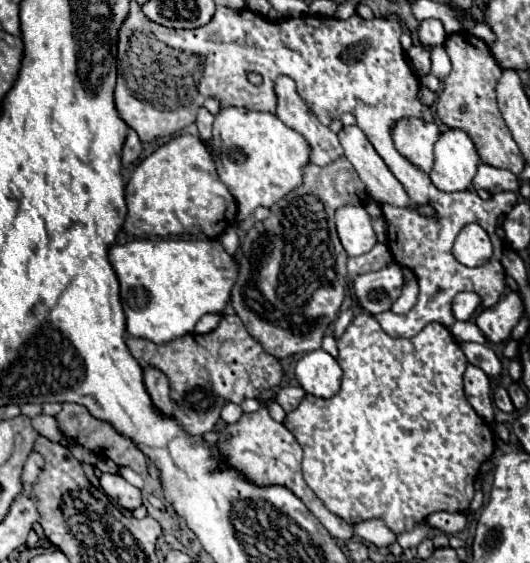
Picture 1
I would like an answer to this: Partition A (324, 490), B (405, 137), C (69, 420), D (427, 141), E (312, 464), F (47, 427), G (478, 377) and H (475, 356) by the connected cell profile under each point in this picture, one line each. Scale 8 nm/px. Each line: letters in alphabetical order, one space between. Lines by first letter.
A E
B D
C
F
G
H

